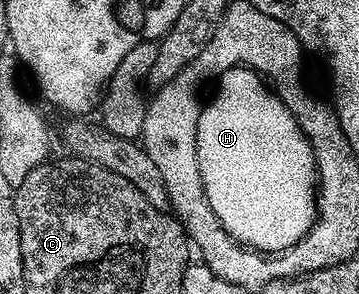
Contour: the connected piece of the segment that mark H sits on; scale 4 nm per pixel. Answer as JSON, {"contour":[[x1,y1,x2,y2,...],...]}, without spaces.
{"contour":[[246,67,226,69,217,78,219,86,199,110,195,154,209,207,221,219,221,227,231,238,248,249,279,253,295,245,311,229,317,208,315,152,307,136,295,122,291,110,266,89,264,78]]}

